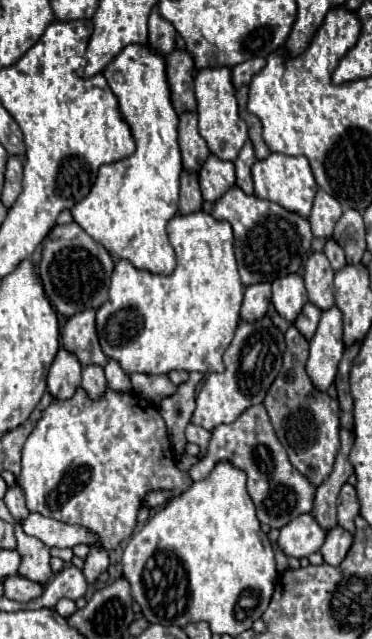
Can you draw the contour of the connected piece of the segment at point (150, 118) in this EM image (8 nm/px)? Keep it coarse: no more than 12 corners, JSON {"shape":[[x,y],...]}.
{"shape":[[164,59],[104,71],[136,151],[102,165],[72,219],[112,257],[170,275],[178,115]]}

